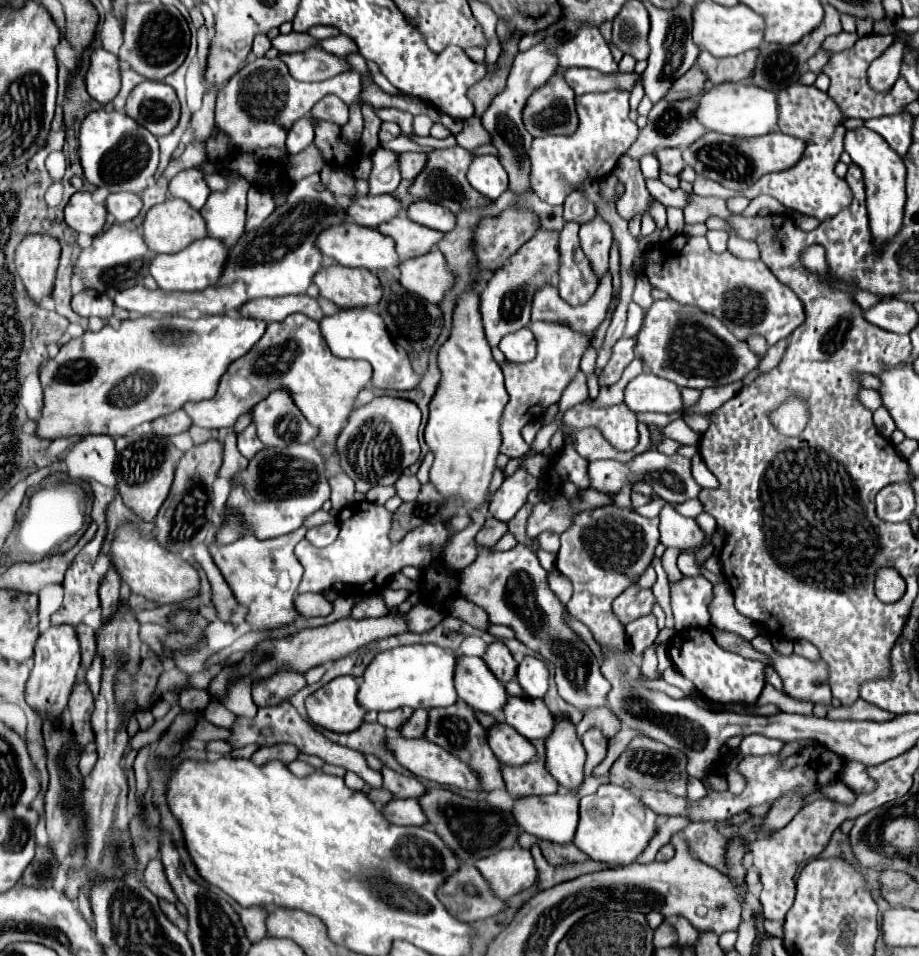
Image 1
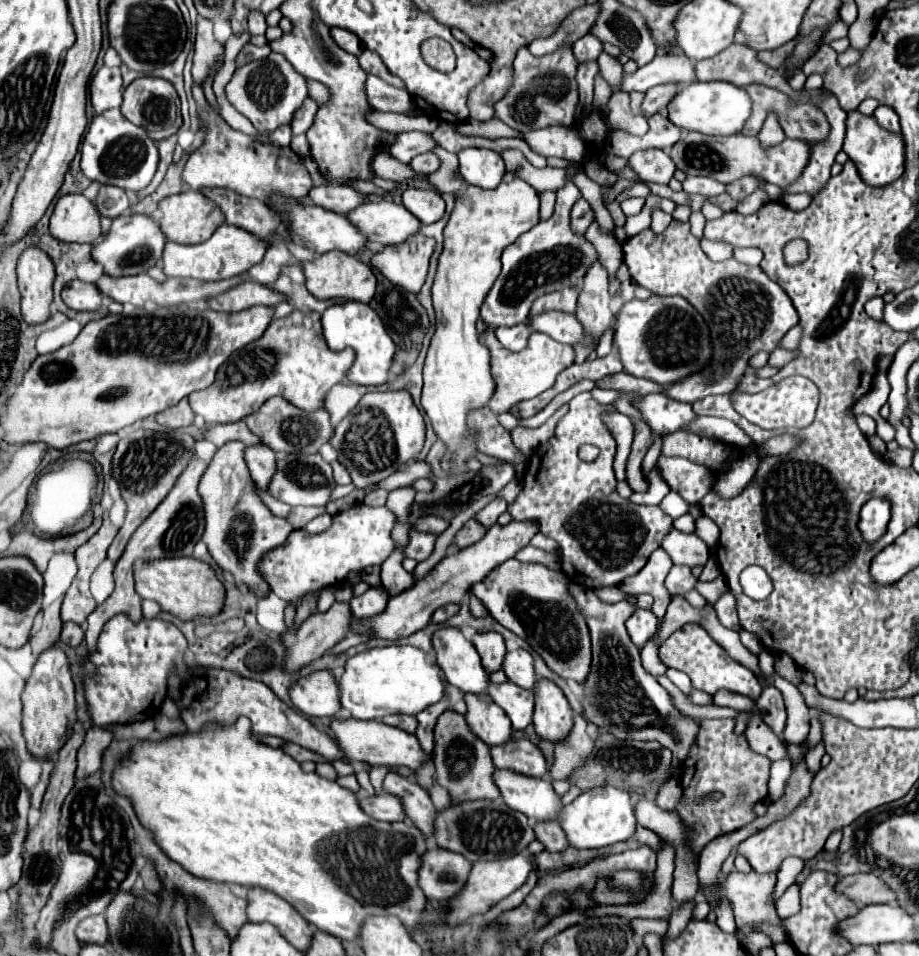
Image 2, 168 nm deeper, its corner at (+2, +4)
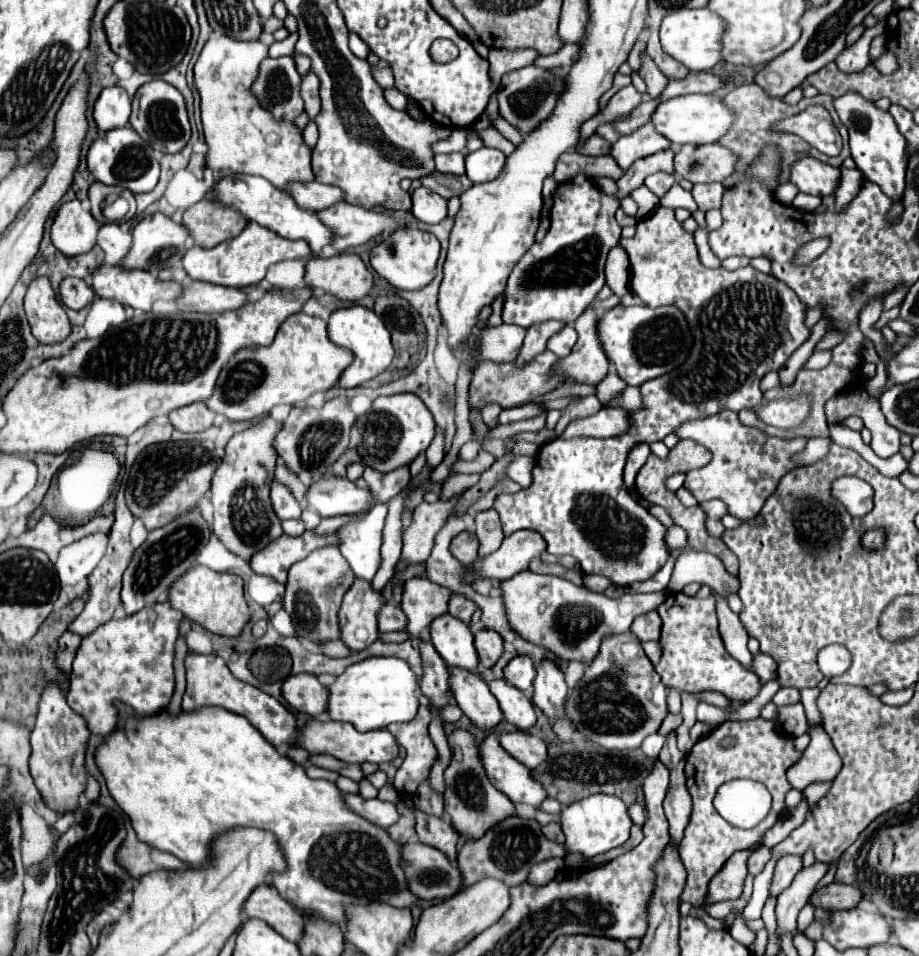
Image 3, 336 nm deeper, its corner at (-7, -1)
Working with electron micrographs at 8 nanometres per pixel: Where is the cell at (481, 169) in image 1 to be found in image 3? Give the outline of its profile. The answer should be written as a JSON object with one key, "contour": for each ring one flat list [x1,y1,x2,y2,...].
{"contour":[[481,147,479,151,473,151,473,153,465,155,467,177,473,183,493,181,501,173,503,165,505,165,505,155,499,149]]}

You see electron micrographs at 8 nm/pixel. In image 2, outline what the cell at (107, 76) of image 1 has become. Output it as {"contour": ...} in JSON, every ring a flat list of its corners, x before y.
{"contour":[[102,66,90,82,90,100,94,112,100,114,110,108,120,108,122,104,122,76,120,68]]}

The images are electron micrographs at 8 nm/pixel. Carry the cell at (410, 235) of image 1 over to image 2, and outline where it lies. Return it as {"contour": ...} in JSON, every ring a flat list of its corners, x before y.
{"contour":[[386,200,362,204,350,212,348,218,352,224,358,224,360,232,366,234,370,242,380,242,384,246,404,244,422,226,402,204]]}

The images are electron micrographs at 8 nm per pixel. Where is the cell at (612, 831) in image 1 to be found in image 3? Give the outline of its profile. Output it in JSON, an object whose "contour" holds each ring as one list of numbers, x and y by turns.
{"contour":[[591,795,561,809,561,829,567,837,565,845,571,853,581,853,585,857,595,857,617,845,623,845,629,839,631,825,627,805,615,795]]}

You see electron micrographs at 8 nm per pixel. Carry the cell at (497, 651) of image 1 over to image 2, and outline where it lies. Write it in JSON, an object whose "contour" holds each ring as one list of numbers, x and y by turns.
{"contour":[[498,632,476,634,472,644,478,650,478,654,482,658,482,666,484,666,486,672,496,672,496,670,502,668,502,662,504,662,504,656,506,656,502,634,498,634]]}

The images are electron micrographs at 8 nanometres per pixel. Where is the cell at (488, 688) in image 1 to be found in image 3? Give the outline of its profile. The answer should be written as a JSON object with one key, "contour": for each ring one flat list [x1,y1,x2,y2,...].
{"contour":[[449,613,435,617,435,621,431,621,431,643,447,665,477,671,479,659,467,623]]}

